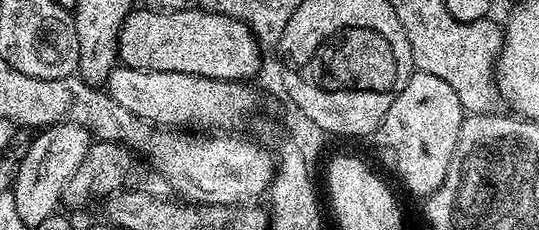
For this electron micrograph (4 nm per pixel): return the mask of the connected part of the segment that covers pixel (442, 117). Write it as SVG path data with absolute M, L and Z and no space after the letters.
M416 71L406 89L394 97L394 105L386 109L386 117L374 132L376 147L384 163L392 162L398 178L412 195L427 197L439 190L446 181L448 170L456 158L466 112L458 93L434 77L434 73Z

